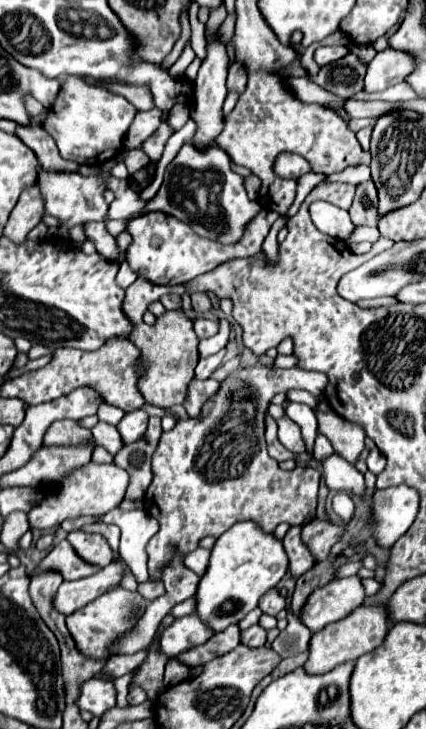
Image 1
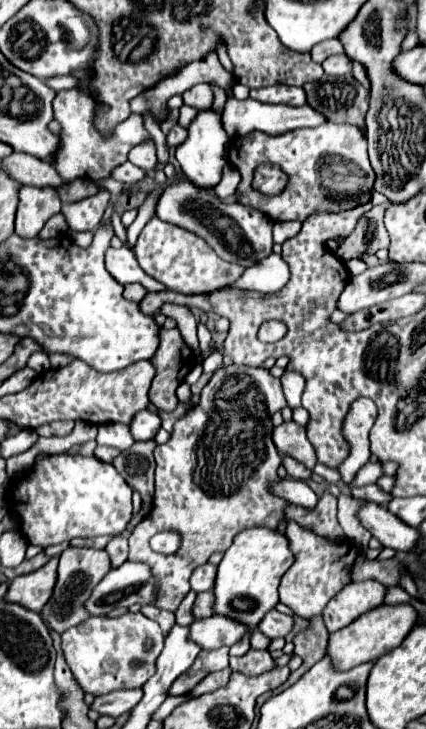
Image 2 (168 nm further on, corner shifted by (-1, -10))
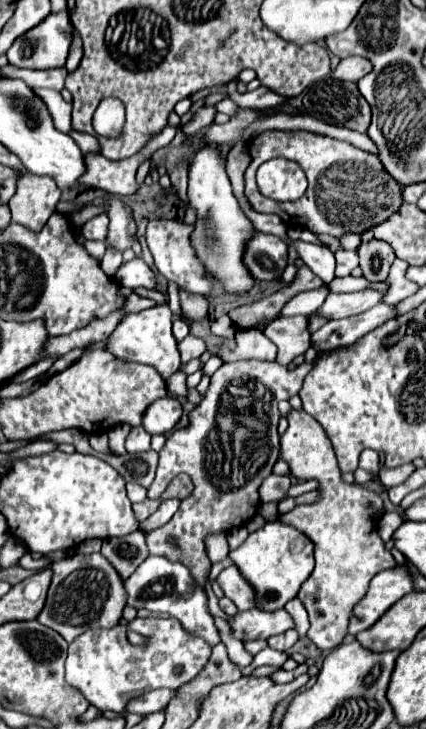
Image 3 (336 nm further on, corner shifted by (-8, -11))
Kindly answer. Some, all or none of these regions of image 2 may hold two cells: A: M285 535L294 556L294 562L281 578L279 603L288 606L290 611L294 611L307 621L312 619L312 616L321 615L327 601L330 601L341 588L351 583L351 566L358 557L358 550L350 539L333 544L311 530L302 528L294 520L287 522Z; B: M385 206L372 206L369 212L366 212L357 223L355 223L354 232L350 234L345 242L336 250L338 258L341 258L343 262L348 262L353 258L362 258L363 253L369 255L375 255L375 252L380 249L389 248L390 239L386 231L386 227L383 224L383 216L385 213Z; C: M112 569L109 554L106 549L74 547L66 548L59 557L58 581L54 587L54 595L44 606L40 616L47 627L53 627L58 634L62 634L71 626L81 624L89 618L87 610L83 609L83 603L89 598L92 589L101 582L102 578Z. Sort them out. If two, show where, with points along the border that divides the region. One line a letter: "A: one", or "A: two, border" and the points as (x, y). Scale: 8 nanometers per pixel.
A: one
B: one
C: one

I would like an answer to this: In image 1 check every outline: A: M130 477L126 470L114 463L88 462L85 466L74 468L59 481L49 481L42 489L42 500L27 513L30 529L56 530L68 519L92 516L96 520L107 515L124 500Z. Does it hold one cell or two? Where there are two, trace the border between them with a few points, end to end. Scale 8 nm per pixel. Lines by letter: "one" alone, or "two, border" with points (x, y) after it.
A: one

